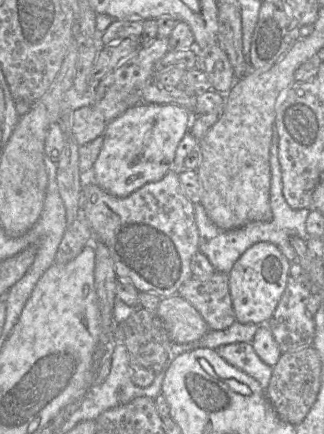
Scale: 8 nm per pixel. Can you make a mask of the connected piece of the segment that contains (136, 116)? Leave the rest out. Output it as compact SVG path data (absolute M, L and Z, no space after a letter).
M140 103L109 121L103 135L103 144L93 164L88 180L93 180L103 190L116 197L126 197L143 185L161 180L171 170L176 149L189 131L192 114L175 104Z

